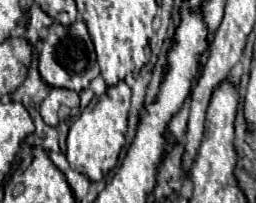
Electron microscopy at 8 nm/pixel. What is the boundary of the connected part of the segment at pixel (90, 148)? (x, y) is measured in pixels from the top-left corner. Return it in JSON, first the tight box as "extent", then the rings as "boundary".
{"extent":[66,81,130,181],"boundary":[[[124,81],[108,87],[102,97],[92,99],[92,103],[82,111],[80,119],[68,131],[66,159],[74,171],[86,175],[90,181],[102,181],[118,163],[120,151],[126,143],[130,95],[130,87]]]}

